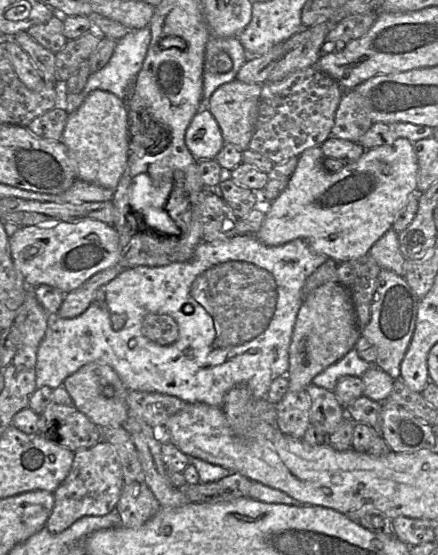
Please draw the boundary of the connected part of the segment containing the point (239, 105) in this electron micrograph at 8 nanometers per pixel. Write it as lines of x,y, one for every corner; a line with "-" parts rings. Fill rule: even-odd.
238,80
225,83
209,98
208,110
217,121
224,143
235,145
240,151
248,149
255,130
262,84
244,83

